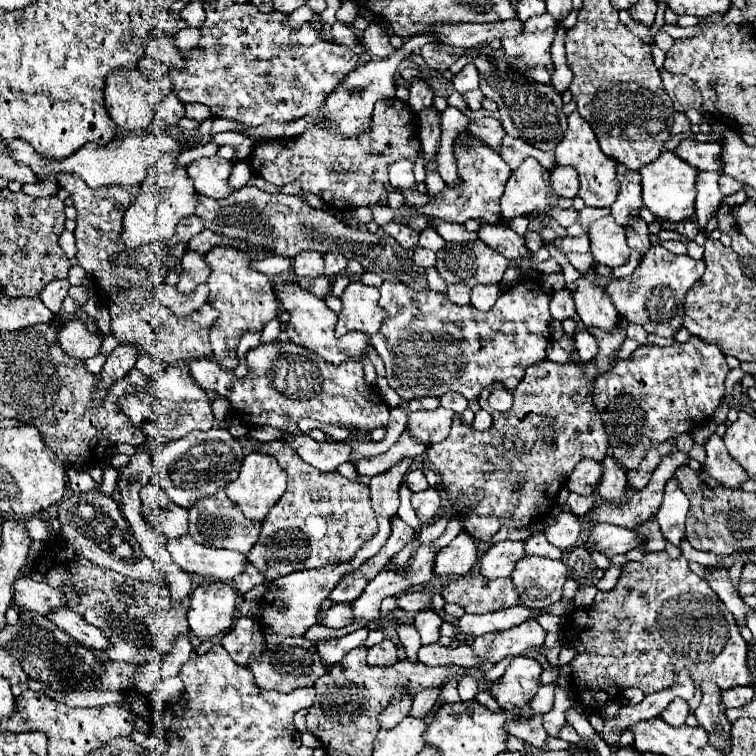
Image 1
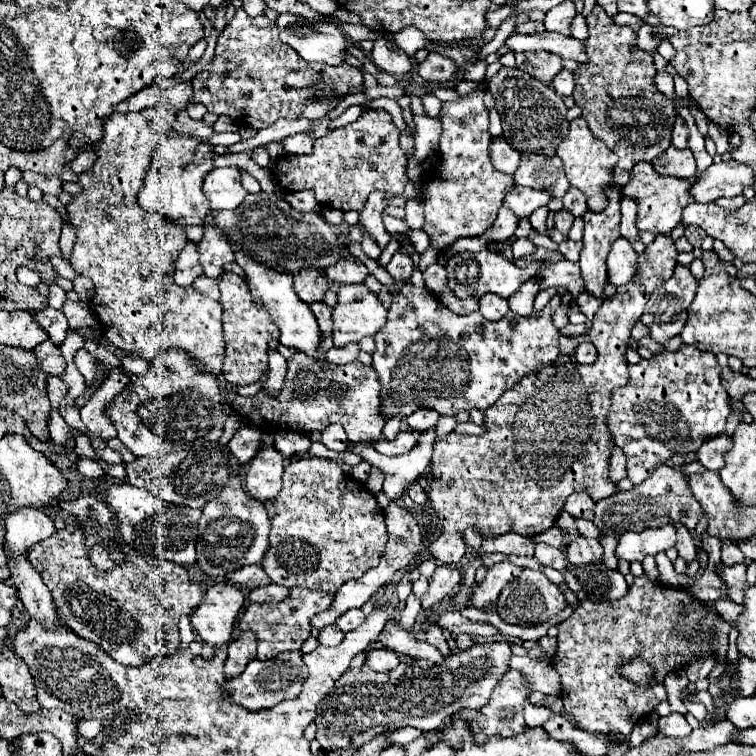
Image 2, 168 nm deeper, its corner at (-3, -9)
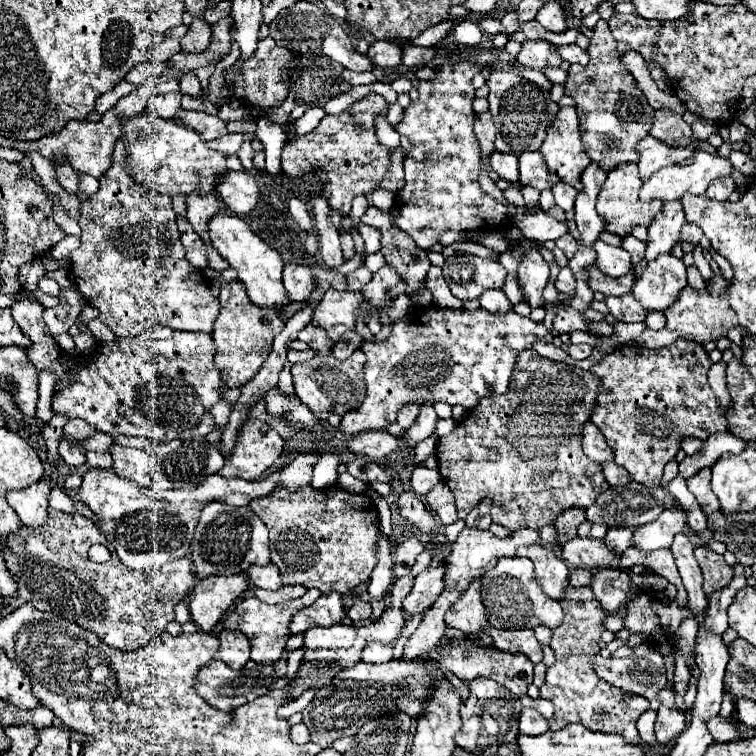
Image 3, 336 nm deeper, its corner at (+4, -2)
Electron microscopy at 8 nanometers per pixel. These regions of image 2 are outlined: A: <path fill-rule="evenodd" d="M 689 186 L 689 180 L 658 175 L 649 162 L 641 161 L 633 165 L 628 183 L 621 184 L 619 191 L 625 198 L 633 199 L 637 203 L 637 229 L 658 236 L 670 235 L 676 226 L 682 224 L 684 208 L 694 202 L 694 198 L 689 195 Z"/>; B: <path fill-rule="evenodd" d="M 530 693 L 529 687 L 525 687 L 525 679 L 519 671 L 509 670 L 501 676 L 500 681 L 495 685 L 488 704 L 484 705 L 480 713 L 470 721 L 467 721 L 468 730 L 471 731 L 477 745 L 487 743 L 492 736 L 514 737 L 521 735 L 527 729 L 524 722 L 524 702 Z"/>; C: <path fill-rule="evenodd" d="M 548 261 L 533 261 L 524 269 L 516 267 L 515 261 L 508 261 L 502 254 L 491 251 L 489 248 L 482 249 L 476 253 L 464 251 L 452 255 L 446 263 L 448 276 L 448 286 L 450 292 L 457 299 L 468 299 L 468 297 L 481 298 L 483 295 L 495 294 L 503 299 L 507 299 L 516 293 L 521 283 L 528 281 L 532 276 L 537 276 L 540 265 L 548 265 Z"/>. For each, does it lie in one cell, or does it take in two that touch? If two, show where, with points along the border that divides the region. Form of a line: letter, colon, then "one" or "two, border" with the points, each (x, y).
A: one
B: one
C: one

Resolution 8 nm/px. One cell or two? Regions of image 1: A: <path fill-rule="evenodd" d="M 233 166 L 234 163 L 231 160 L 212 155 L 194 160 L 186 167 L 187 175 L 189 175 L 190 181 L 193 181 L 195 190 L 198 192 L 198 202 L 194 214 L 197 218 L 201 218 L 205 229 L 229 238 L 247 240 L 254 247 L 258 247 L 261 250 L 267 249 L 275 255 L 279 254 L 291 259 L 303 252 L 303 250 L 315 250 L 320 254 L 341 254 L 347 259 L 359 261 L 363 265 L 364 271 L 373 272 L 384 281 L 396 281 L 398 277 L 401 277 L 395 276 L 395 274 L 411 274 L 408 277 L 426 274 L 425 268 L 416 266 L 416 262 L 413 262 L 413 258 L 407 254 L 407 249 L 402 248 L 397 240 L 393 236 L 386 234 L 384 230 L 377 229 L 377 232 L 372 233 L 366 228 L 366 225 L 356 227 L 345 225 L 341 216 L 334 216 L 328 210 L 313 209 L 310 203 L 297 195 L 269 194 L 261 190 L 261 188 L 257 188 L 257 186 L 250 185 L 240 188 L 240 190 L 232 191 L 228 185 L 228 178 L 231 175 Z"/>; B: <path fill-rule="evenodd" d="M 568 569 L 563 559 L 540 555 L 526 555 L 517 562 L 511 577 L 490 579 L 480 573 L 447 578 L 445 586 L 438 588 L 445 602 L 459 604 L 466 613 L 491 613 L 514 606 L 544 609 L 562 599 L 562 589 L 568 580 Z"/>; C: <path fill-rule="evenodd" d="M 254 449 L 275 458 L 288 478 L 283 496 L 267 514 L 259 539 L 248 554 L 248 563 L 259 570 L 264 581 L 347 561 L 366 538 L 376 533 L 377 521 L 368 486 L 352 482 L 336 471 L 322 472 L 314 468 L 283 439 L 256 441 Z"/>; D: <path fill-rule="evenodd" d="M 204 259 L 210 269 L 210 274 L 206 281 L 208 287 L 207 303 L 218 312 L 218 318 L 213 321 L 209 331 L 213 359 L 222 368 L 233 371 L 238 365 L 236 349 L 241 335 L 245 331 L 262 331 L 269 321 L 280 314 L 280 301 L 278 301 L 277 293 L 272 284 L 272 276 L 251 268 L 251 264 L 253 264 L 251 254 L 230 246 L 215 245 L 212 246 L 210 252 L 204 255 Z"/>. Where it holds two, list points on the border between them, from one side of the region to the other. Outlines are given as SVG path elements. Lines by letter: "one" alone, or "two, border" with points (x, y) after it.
A: two, border (232, 191), (217, 199), (203, 193), (198, 193)
B: two, border (510, 577), (516, 591), (522, 604)
C: one
D: one

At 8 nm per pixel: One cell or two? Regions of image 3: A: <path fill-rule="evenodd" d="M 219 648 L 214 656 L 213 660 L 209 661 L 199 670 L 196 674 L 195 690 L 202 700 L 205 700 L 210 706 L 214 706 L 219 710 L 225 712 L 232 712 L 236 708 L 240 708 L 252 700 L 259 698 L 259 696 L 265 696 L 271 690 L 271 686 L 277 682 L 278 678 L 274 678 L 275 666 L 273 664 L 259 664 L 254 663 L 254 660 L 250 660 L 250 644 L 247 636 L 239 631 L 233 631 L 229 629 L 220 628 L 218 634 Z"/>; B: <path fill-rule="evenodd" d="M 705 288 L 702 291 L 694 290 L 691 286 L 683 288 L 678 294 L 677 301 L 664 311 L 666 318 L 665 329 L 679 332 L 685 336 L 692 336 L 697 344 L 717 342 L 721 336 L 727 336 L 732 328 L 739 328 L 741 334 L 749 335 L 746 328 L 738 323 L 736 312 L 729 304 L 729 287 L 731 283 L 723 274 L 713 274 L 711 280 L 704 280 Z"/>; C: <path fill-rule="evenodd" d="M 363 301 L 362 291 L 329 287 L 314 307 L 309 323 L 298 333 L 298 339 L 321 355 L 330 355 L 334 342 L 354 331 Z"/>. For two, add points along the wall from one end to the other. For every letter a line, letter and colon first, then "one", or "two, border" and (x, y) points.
A: two, border (214, 659), (220, 659), (233, 669), (238, 669), (249, 660)
B: one
C: two, border (310, 320), (322, 327), (333, 343)

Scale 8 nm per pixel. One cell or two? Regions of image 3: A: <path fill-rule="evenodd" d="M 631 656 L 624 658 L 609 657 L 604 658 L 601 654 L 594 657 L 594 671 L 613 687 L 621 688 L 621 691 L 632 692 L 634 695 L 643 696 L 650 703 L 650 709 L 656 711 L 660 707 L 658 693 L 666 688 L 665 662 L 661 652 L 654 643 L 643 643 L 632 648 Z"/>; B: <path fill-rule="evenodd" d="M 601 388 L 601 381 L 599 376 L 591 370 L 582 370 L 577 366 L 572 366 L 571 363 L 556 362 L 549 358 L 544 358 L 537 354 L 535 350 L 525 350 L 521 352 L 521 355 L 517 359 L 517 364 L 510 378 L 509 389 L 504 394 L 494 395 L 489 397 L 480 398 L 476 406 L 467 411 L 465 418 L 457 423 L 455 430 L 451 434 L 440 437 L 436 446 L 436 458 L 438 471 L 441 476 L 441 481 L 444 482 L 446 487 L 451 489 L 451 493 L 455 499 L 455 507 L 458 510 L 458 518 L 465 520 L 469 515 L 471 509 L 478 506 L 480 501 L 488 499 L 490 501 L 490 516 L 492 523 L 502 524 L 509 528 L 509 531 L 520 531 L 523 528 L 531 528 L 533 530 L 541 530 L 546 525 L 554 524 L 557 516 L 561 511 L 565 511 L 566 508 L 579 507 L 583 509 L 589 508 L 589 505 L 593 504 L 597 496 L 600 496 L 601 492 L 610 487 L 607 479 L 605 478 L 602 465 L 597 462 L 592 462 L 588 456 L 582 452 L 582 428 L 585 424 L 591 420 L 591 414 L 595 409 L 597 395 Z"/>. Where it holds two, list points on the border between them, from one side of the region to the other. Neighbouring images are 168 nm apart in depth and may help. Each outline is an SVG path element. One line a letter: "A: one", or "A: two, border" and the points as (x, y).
A: one
B: one

